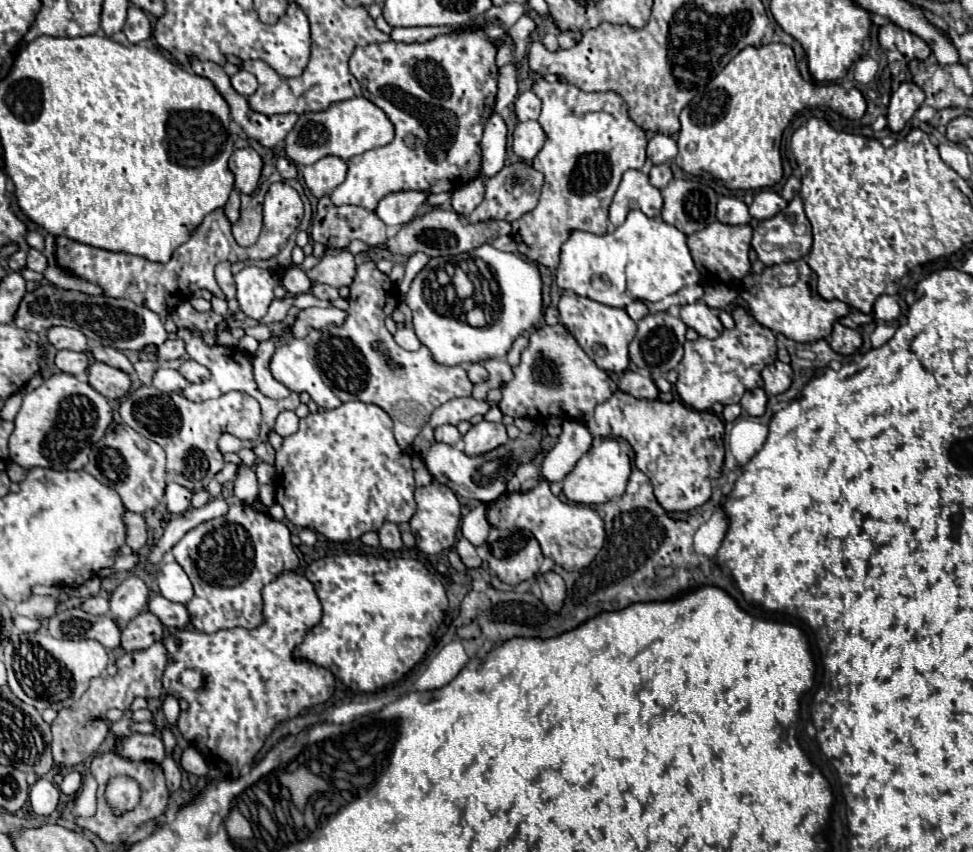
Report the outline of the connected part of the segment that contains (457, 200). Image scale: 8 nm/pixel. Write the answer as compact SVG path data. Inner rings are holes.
M477 177L473 181L469 181L469 185L463 185L461 189L453 191L453 197L451 197L451 207L455 213L459 215L469 215L481 201L483 201L483 195L485 195L485 185L483 185L483 179Z

